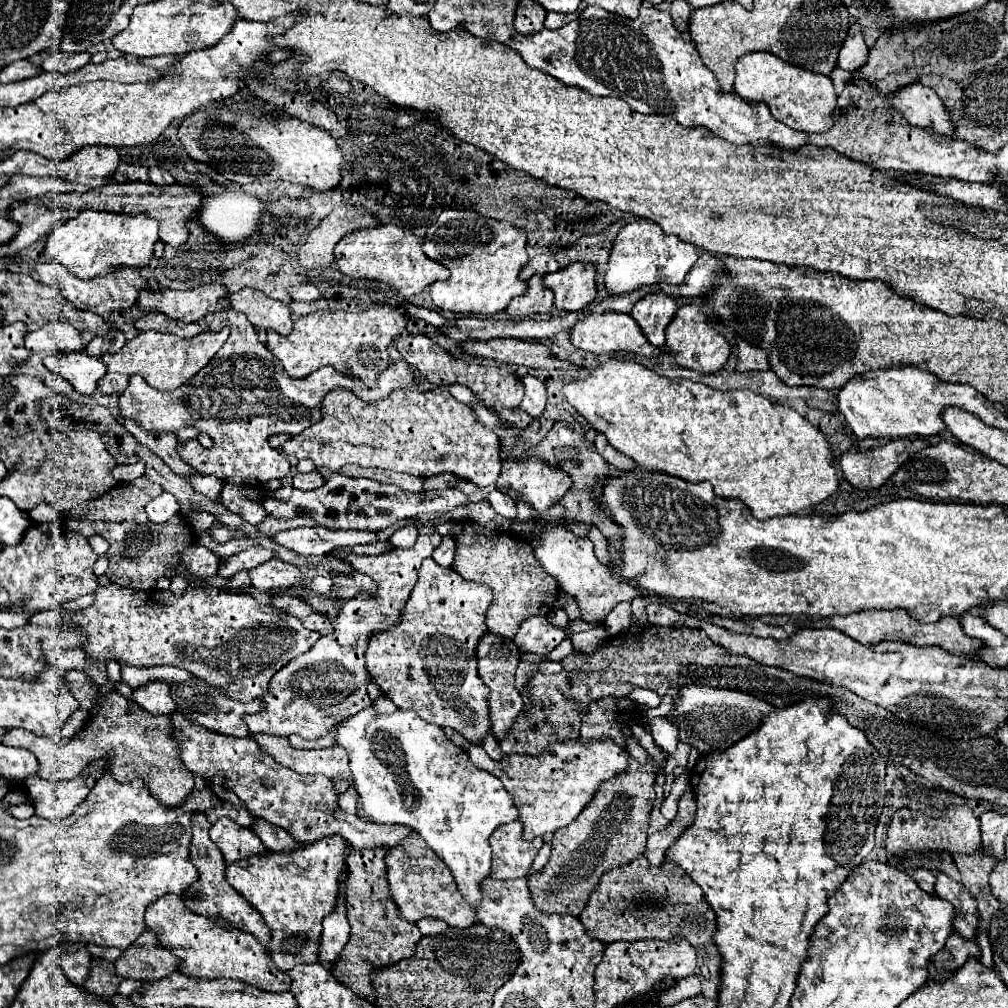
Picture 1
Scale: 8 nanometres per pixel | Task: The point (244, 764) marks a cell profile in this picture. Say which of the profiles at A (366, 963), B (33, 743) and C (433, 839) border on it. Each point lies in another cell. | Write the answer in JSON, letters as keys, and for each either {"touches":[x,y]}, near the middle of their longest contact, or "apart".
{"A":{"touches":[371,848]},"B":{"touches":[177,747]},"C":{"touches":[390,823]}}

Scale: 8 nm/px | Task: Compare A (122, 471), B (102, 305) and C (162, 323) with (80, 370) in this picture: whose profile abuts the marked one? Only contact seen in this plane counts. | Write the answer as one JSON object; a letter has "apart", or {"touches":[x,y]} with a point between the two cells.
{"A":"apart","B":"apart","C":"apart"}

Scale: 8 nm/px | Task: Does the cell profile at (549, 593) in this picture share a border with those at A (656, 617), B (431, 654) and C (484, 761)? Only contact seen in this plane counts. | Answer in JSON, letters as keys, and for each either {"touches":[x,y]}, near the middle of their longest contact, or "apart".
{"A":"apart","B":{"touches":[480,583]},"C":"apart"}

